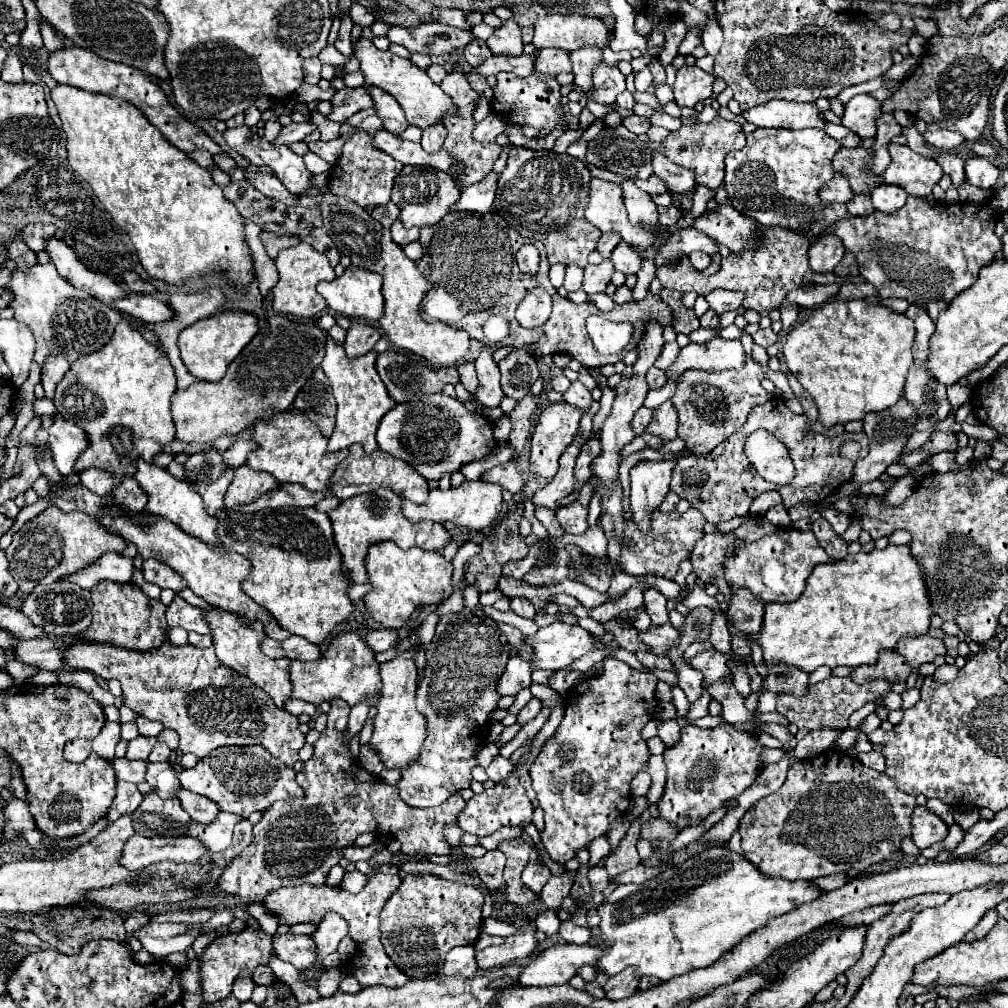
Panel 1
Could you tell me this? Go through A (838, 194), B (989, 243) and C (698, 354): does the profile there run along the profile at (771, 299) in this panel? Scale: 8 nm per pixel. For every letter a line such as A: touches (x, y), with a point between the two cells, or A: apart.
A: apart
B: touches (788, 227)
C: apart

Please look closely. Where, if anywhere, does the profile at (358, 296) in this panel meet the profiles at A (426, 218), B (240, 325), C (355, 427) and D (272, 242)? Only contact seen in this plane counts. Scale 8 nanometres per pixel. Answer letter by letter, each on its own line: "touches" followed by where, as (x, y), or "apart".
A: apart
B: apart
C: apart
D: apart

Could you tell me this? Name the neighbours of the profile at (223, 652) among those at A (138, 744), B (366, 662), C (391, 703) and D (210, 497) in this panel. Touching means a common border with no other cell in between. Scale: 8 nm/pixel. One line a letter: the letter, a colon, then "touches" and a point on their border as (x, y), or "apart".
A: apart
B: touches (289, 679)
C: apart
D: apart

